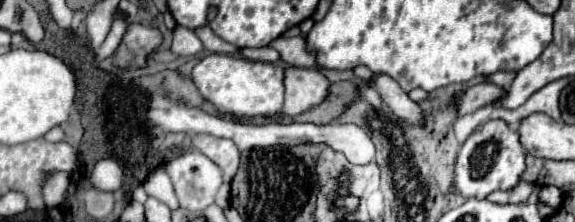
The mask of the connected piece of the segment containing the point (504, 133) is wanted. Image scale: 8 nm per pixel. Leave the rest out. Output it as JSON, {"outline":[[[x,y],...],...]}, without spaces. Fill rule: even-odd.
{"outline":[[[489,120],[481,130],[473,132],[457,154],[451,190],[463,198],[483,200],[495,190],[513,190],[525,172],[525,148],[519,142],[519,132],[511,130],[505,120]]]}

